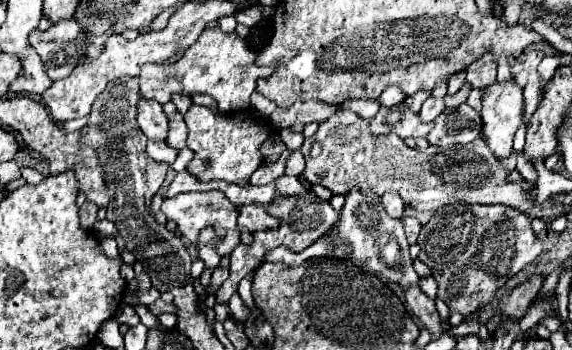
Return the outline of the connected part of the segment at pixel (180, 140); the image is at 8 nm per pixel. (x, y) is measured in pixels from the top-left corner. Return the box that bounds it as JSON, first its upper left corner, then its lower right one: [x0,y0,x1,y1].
[166,114,188,150]

